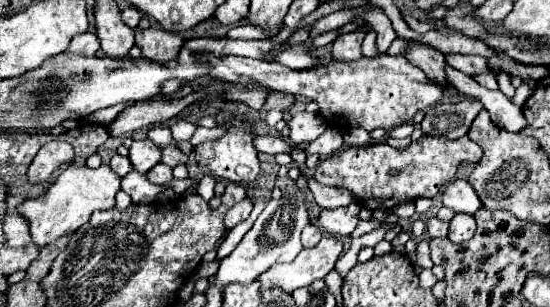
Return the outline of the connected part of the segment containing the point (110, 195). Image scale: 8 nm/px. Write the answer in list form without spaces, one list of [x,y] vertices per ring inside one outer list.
[[[71,164],[47,190],[45,198],[25,200],[17,206],[17,210],[29,220],[31,236],[35,246],[45,246],[45,238],[61,238],[67,232],[75,232],[83,226],[95,210],[111,210],[115,206],[115,194],[121,190],[121,178],[109,168],[99,166],[95,170],[87,166]]]

